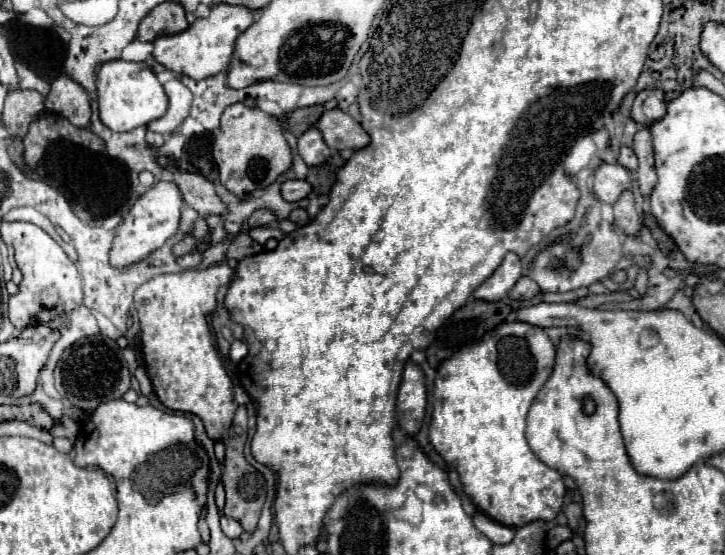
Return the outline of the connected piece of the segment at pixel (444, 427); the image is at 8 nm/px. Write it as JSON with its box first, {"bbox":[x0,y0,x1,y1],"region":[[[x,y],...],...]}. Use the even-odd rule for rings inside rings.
{"bbox":[430,322,566,528],"region":[[[504,322],[500,324],[498,328],[494,328],[490,334],[486,334],[482,340],[462,348],[460,352],[456,352],[452,358],[448,358],[440,368],[438,368],[438,374],[436,374],[436,380],[434,380],[434,390],[432,390],[432,396],[434,396],[434,412],[432,412],[432,422],[430,422],[430,442],[432,446],[436,448],[436,452],[460,474],[462,478],[462,484],[464,484],[464,490],[466,494],[474,500],[476,508],[480,508],[484,514],[488,514],[490,518],[494,518],[496,522],[500,524],[506,524],[510,528],[520,528],[524,524],[530,524],[534,520],[554,520],[556,514],[560,512],[562,508],[562,502],[564,502],[564,492],[566,492],[566,486],[562,482],[562,474],[550,466],[546,466],[542,460],[538,460],[534,456],[534,452],[530,450],[528,442],[526,442],[526,414],[528,414],[528,408],[532,406],[532,402],[536,400],[536,394],[538,390],[544,386],[544,382],[548,380],[548,376],[552,374],[552,366],[554,366],[554,356],[556,356],[556,346],[554,342],[548,338],[548,334],[544,332],[544,328],[536,328],[532,324],[526,324],[526,322]]]}

